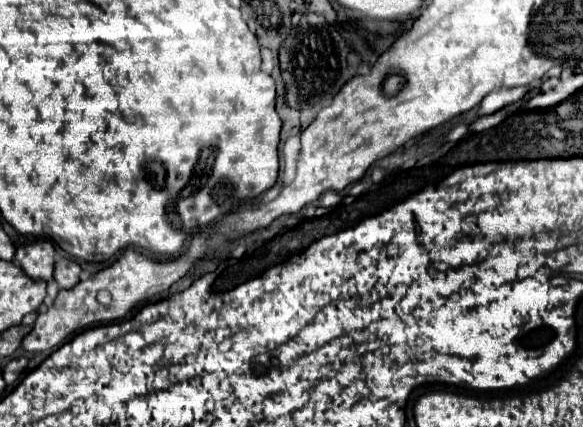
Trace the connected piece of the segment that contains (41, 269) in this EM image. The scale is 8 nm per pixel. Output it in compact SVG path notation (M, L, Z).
M38 238L30 244L20 244L16 250L16 262L34 280L52 280L54 272L54 244L46 238Z

